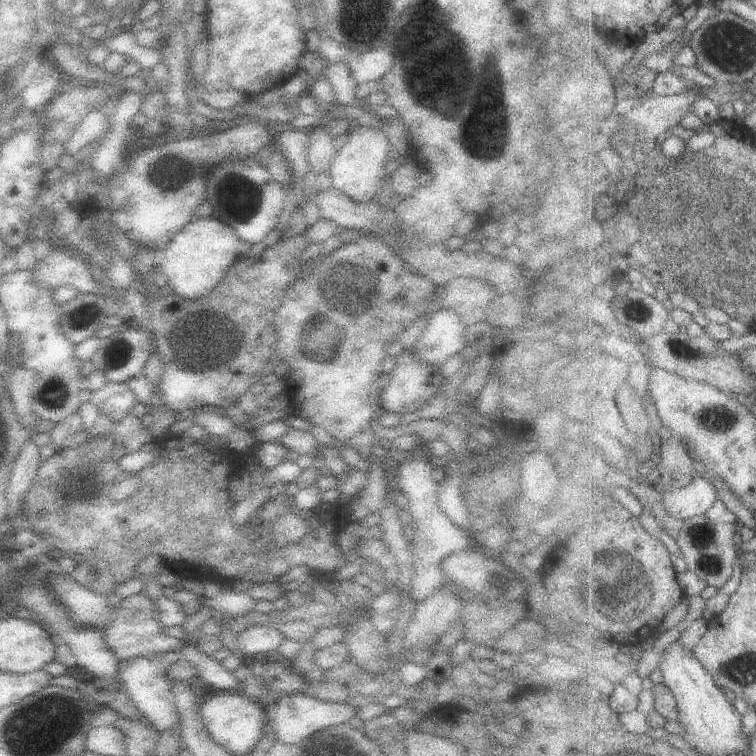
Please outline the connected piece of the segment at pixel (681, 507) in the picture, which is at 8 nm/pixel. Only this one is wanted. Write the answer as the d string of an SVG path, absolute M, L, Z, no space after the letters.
M697 475L690 486L664 491L662 507L670 516L681 521L707 514L716 505L718 492L716 482L706 476Z

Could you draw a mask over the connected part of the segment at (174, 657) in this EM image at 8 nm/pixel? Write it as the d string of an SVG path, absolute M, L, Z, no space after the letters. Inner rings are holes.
M156 652L152 656L132 657L119 664L119 678L123 681L129 698L144 716L144 720L159 733L176 727L181 718L175 705L175 696L171 682L167 677L170 666L181 660L181 652Z

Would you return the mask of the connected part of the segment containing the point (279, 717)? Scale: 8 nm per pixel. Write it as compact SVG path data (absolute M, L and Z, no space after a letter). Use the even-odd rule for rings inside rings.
M311 691L304 694L283 694L277 701L274 713L275 738L289 745L298 744L310 738L318 730L324 730L342 723L357 723L357 710L355 706L344 703L322 702L316 699Z

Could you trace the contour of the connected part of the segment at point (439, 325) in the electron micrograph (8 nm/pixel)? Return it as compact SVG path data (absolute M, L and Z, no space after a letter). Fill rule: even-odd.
M438 310L414 346L416 358L420 358L426 366L442 370L452 356L464 350L464 330L462 318L456 312Z

